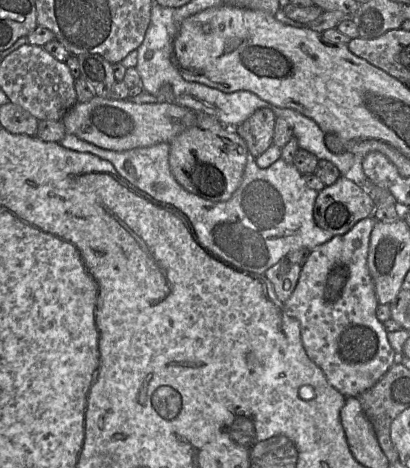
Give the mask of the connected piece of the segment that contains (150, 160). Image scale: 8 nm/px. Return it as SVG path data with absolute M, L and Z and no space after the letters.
M67 133L59 144L109 161L118 174L136 189L181 212L190 222L203 248L239 268L264 274L290 251L302 248L312 250L333 237L314 221L313 207L318 191L307 187L300 172L282 158L262 169L250 157L242 180L231 198L211 202L186 191L174 179L169 166L169 143L115 151Z

